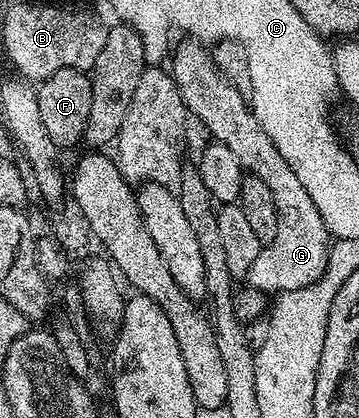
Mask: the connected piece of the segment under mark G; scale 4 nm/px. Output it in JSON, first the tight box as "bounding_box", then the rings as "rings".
{"bounding_box":[168,41,332,293],"rings":[[[186,41],[186,44],[177,51],[178,48],[169,60],[171,63],[168,63],[168,70],[174,76],[174,84],[187,112],[193,118],[195,115],[210,130],[210,139],[213,142],[224,145],[236,157],[236,161],[242,166],[245,174],[260,177],[260,181],[264,181],[264,185],[268,185],[268,189],[272,193],[272,201],[276,201],[276,217],[278,218],[276,237],[272,237],[272,241],[263,246],[256,261],[252,261],[252,269],[248,269],[245,282],[257,291],[267,293],[304,289],[304,285],[312,285],[326,272],[326,264],[330,258],[332,246],[332,236],[320,217],[320,209],[316,209],[316,205],[312,205],[312,197],[308,197],[308,191],[304,189],[304,185],[300,185],[296,173],[292,173],[291,167],[288,166],[288,161],[284,161],[284,157],[280,157],[280,149],[276,149],[276,145],[272,145],[272,137],[268,137],[268,133],[264,133],[264,125],[260,125],[260,121],[256,121],[247,96],[240,94],[222,76],[220,69],[214,64],[213,54],[197,41]]]}

